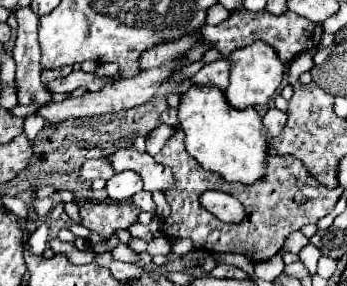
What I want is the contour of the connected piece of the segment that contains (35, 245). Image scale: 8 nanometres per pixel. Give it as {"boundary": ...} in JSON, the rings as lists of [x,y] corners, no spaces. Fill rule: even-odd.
{"boundary":[[[64,202],[59,203],[55,208],[51,210],[51,213],[39,223],[37,231],[29,237],[29,249],[33,255],[43,255],[43,251],[47,249],[47,237],[49,237],[49,225],[60,218],[61,213],[64,212]]]}

